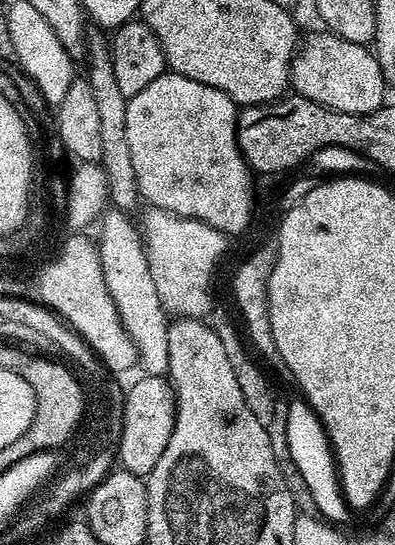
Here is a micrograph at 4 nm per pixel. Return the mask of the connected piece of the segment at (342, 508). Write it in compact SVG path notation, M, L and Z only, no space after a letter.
M297 399L289 406L287 412L284 412L289 454L314 498L317 513L329 523L338 526L345 525L344 522L348 521L352 515L352 509L342 493L337 461L334 458L326 428L319 419L318 413L306 403L305 399Z

